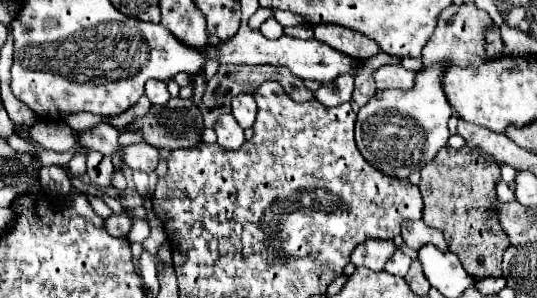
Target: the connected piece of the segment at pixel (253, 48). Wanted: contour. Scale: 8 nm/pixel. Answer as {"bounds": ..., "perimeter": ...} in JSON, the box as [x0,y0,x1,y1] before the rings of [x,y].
{"bounds":[209,21,359,85],"perimeter":[[[241,21],[241,29],[237,31],[235,37],[227,39],[227,41],[217,41],[215,45],[209,45],[209,57],[217,55],[221,59],[221,63],[235,63],[235,65],[273,65],[273,67],[287,67],[293,75],[301,77],[301,79],[311,79],[311,81],[319,81],[323,85],[335,81],[339,75],[343,73],[357,73],[359,61],[331,49],[329,45],[321,45],[317,39],[297,39],[297,37],[289,37],[283,35],[275,41],[265,39],[261,35],[261,31],[251,31],[247,27],[247,21]]]}

